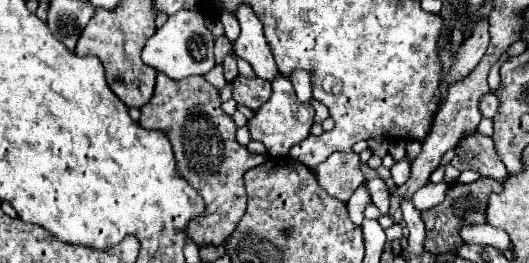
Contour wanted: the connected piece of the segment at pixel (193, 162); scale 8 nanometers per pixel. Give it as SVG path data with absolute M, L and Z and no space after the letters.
M164 74L156 76L156 88L154 88L154 96L148 104L144 104L140 108L142 116L138 120L138 124L142 128L148 130L160 130L168 136L170 144L172 144L172 152L176 158L176 168L180 172L180 176L184 176L184 180L200 192L200 196L204 198L204 206L206 212L200 218L192 218L192 222L188 222L188 234L190 238L198 244L198 246L206 246L206 244L222 244L224 238L228 238L232 234L232 230L236 228L236 224L240 222L240 218L244 216L246 210L246 192L244 192L244 172L262 164L266 160L266 156L262 154L250 154L244 146L240 146L236 142L236 124L232 122L232 118L228 114L222 112L220 108L220 98L218 98L218 90L208 84L202 76L192 76L192 78L184 78L184 80L172 80Z

